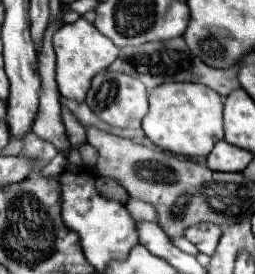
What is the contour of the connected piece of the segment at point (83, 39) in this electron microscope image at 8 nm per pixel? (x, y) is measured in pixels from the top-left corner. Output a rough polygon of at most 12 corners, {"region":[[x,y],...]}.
{"region":[[78,18],[52,38],[64,98],[84,102],[118,48]]}

